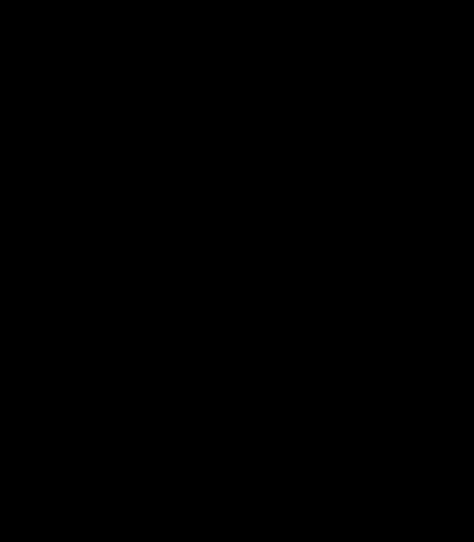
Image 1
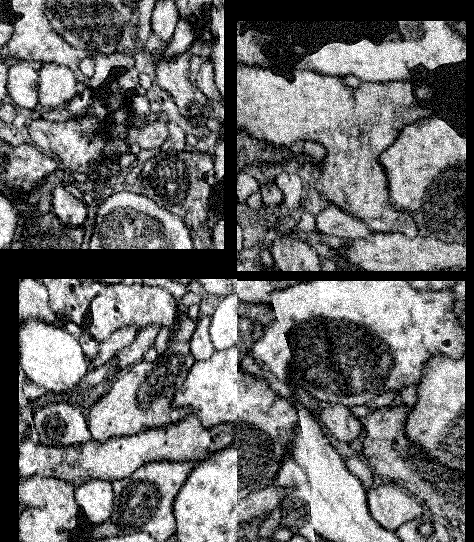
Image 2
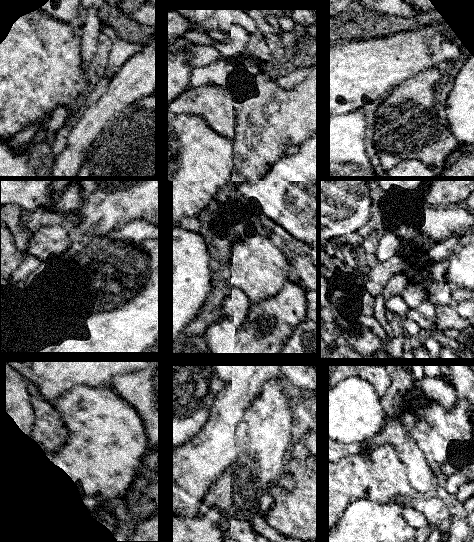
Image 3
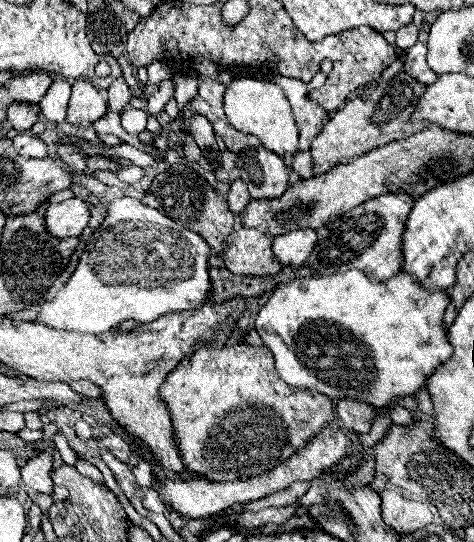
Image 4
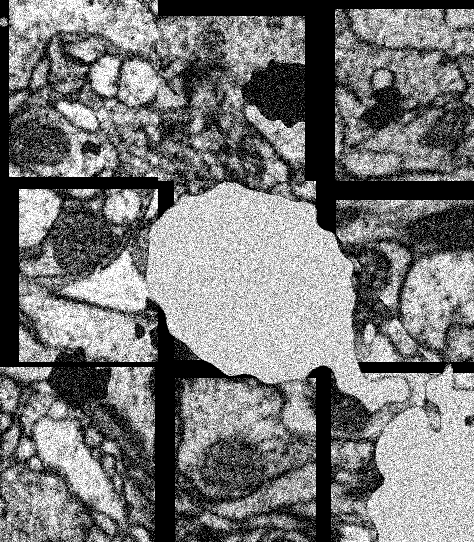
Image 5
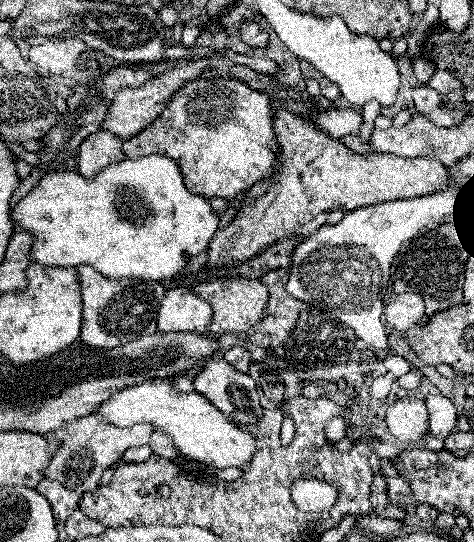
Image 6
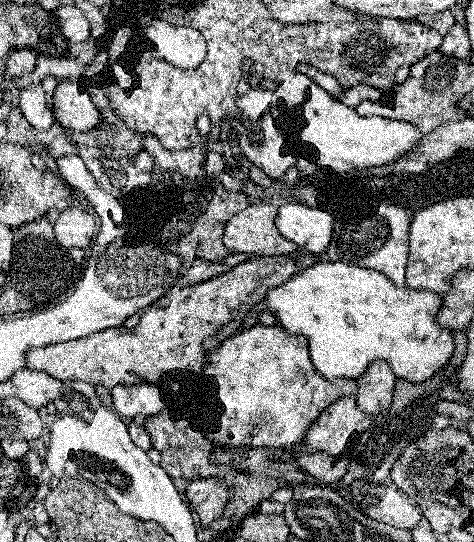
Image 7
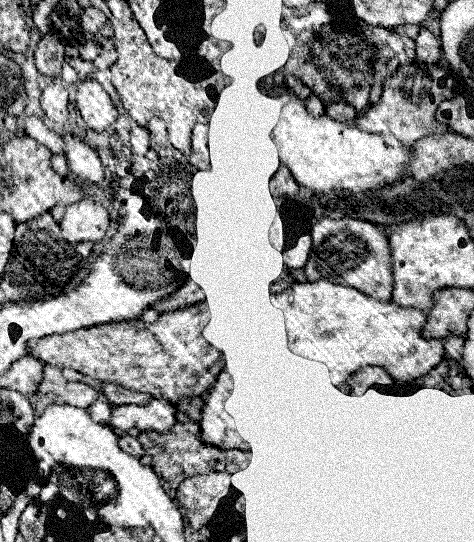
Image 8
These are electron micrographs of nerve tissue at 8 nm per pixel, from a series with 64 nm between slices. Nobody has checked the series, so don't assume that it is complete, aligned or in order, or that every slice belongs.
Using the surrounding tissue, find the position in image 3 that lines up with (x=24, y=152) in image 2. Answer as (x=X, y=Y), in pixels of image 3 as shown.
(x=464, y=192)

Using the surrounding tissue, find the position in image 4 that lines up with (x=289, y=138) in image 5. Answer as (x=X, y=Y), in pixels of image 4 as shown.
(x=276, y=133)

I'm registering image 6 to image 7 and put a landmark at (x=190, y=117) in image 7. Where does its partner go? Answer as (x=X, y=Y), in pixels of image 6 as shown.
(x=303, y=428)

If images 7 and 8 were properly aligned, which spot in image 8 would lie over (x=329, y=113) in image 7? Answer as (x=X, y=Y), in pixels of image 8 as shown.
(x=310, y=122)

